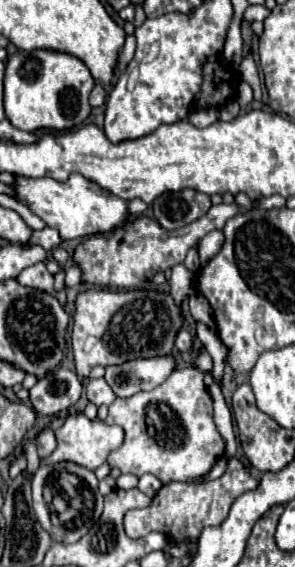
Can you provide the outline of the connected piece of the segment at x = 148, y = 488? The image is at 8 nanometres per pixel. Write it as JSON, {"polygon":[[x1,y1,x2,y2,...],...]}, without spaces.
{"polygon":[[144,474,138,482,138,490,142,490,144,494,150,494,150,496,154,496,160,490,160,486,162,486,162,482,152,474]]}

